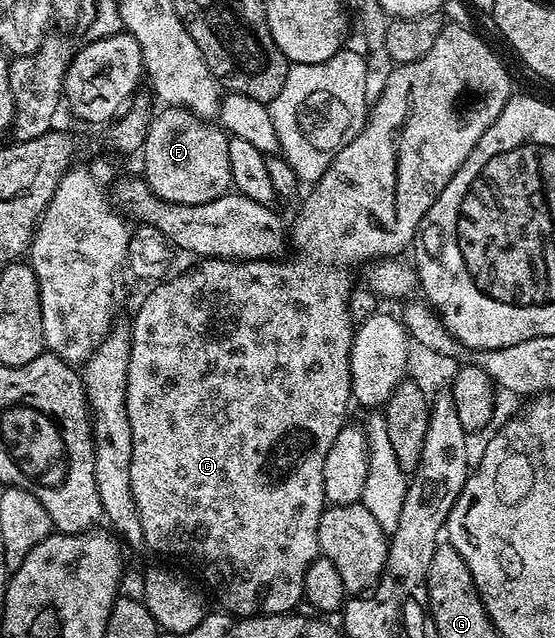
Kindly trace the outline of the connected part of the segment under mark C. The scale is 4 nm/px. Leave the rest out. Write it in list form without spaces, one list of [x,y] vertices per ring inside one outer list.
[[[446,23],[442,27],[439,38],[435,38],[435,43],[432,44],[431,50],[427,50],[427,54],[423,54],[423,58],[419,58],[415,62],[398,64],[394,67],[391,78],[387,78],[387,86],[383,86],[383,94],[379,94],[379,98],[368,109],[365,126],[361,129],[361,133],[355,138],[351,138],[351,142],[347,142],[347,146],[343,146],[343,150],[339,150],[335,154],[331,166],[327,166],[324,174],[310,187],[313,189],[306,194],[305,201],[302,202],[301,209],[298,210],[293,224],[291,220],[291,248],[292,251],[293,248],[297,251],[293,257],[290,255],[288,258],[278,258],[276,260],[219,260],[216,258],[205,258],[198,263],[201,265],[194,272],[185,272],[182,276],[173,274],[160,282],[154,283],[150,287],[153,289],[146,294],[145,301],[138,306],[137,313],[134,314],[133,320],[131,319],[131,331],[129,334],[131,354],[127,362],[127,402],[125,403],[125,409],[127,410],[127,418],[131,418],[131,494],[135,498],[135,510],[139,510],[139,522],[143,525],[144,547],[146,549],[150,548],[153,552],[162,552],[165,556],[174,556],[175,559],[182,560],[182,562],[177,561],[182,565],[190,564],[194,568],[192,571],[200,577],[203,584],[203,579],[205,579],[206,585],[204,584],[204,587],[210,593],[213,591],[217,595],[218,602],[222,604],[218,605],[226,613],[232,614],[237,618],[244,618],[246,616],[279,616],[292,613],[296,609],[293,607],[297,603],[299,605],[302,603],[305,594],[303,590],[303,578],[307,572],[307,566],[311,566],[311,562],[319,554],[317,546],[319,518],[327,507],[325,491],[323,490],[323,462],[327,462],[327,450],[331,450],[331,446],[335,442],[335,434],[346,423],[345,411],[348,410],[349,404],[351,405],[351,397],[353,395],[352,378],[349,373],[349,351],[352,346],[355,321],[349,316],[349,294],[355,287],[355,281],[349,277],[349,272],[345,268],[353,268],[356,264],[365,266],[370,262],[376,262],[382,258],[396,257],[398,254],[404,253],[401,251],[408,244],[410,247],[414,243],[427,210],[431,210],[435,198],[439,198],[443,186],[447,186],[447,182],[451,182],[451,178],[457,173],[459,166],[463,166],[463,162],[467,162],[467,154],[471,154],[471,150],[475,150],[479,138],[483,138],[483,134],[487,134],[491,122],[495,122],[495,118],[499,118],[499,114],[503,114],[503,106],[507,106],[507,102],[510,96],[514,95],[514,92],[515,88],[513,88],[512,82],[509,81],[509,72],[505,69],[504,62],[471,29],[464,28],[461,24]]]

